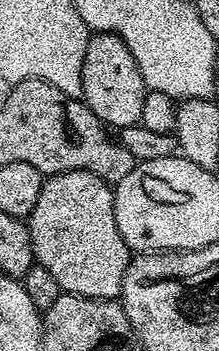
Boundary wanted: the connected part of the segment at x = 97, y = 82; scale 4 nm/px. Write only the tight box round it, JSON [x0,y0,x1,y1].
[81,31,147,129]

